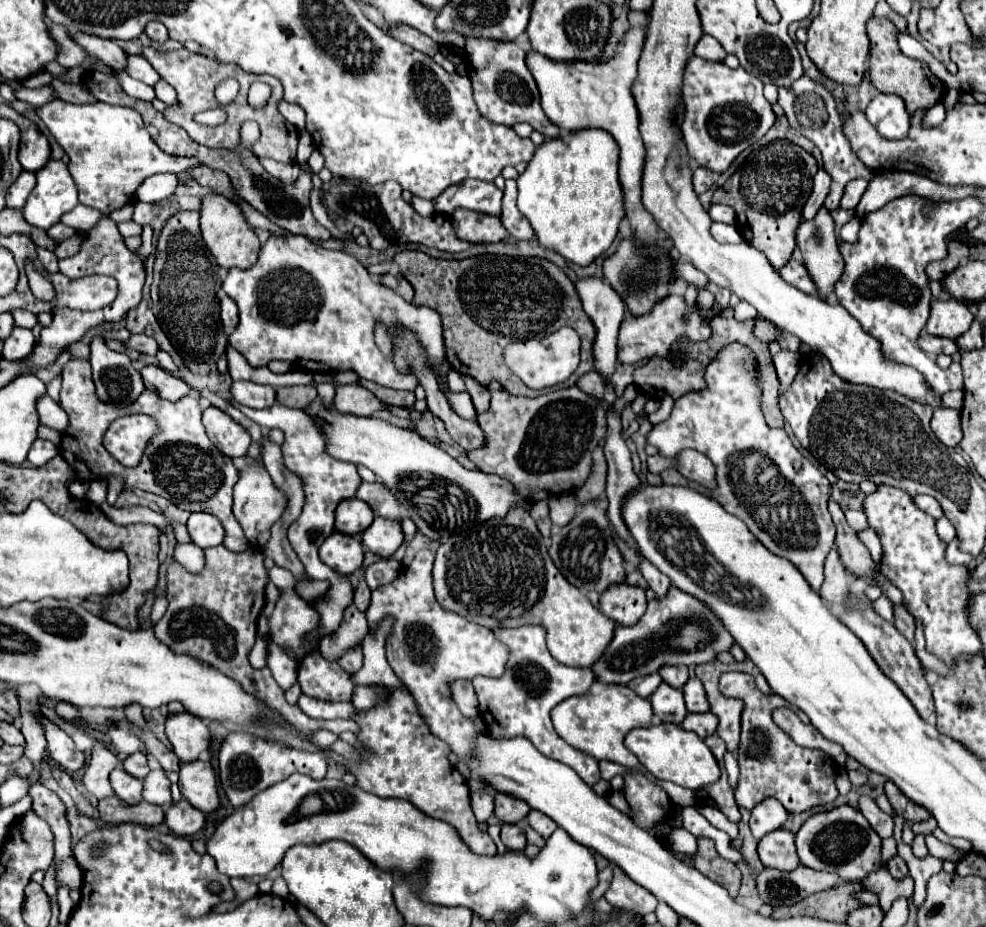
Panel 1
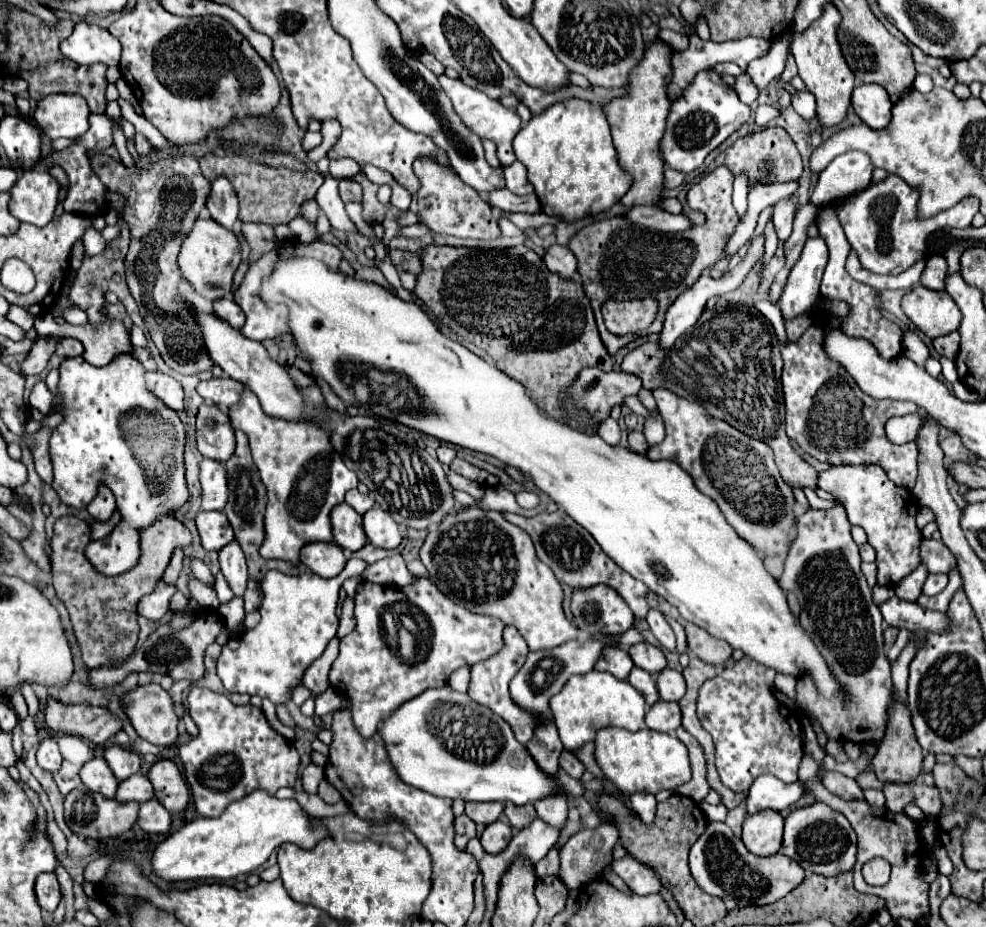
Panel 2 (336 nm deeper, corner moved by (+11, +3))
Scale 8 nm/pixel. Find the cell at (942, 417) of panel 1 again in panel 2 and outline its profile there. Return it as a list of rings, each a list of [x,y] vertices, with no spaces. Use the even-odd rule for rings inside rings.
[[[911,413],[911,415],[903,415],[903,417],[891,417],[891,421],[887,421],[885,431],[887,437],[893,443],[909,443],[915,441],[919,437],[919,429],[923,427],[925,415],[921,413]]]

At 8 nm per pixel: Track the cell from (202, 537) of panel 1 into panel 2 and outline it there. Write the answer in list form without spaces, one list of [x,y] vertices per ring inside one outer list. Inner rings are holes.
[[[199,511],[195,523],[201,537],[201,545],[207,551],[219,551],[235,537],[223,511]]]

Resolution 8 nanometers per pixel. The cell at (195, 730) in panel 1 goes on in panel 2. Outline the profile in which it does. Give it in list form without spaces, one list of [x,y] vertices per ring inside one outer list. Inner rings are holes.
[[[149,683],[137,687],[123,697],[123,707],[135,731],[145,741],[159,747],[171,747],[177,741],[179,717],[175,715],[169,693],[161,685]]]

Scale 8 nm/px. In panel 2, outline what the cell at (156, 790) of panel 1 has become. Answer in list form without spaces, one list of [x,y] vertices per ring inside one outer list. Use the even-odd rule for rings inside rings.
[[[137,773],[137,775],[131,775],[129,779],[121,781],[119,783],[119,789],[117,789],[117,797],[119,801],[137,801],[137,803],[145,803],[147,799],[153,799],[153,787],[151,787],[151,781]]]

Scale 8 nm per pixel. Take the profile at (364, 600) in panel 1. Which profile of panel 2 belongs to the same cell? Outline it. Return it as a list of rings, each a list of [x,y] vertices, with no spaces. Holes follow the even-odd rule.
[[[345,597],[343,601],[343,611],[341,611],[341,623],[339,623],[339,637],[345,637],[355,629],[355,617],[353,617],[353,599]]]

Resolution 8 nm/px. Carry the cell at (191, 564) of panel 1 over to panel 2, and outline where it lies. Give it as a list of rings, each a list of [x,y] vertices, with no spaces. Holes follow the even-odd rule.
[[[189,577],[187,587],[189,587],[189,593],[191,593],[191,599],[195,599],[201,607],[205,607],[205,609],[217,609],[219,607],[219,599],[217,599],[213,585],[203,583],[197,577]]]

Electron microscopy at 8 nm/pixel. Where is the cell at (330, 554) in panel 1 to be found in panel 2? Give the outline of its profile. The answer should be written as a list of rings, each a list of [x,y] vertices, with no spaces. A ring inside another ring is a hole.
[[[309,543],[301,549],[301,563],[323,579],[331,579],[345,569],[347,557],[335,543]]]

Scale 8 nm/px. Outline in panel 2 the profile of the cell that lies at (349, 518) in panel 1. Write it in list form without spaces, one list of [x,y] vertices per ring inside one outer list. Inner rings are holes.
[[[341,503],[331,511],[331,525],[333,539],[339,547],[357,551],[367,543],[367,535],[361,525],[361,515],[347,503]]]

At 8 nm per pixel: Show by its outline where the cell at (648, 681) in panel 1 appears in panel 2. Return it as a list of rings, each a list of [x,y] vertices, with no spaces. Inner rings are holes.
[[[619,647],[605,649],[601,661],[597,663],[597,667],[601,667],[601,665],[605,665],[605,669],[607,669],[611,675],[615,675],[619,681],[625,681],[625,679],[629,677],[631,669],[635,667],[633,661],[631,661],[631,657],[629,657],[629,653],[623,651],[623,649],[619,649]]]

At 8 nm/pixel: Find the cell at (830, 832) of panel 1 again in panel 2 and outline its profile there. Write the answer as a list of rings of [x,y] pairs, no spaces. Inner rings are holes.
[[[817,801],[813,805],[793,809],[785,819],[783,847],[789,859],[799,863],[807,873],[817,873],[823,877],[837,877],[845,871],[851,871],[857,855],[857,833],[843,813],[837,813],[829,805]]]

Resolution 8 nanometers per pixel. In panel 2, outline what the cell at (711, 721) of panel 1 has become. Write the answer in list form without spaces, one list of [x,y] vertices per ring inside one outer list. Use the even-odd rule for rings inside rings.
[[[657,701],[645,715],[645,723],[649,729],[653,731],[663,731],[663,733],[671,733],[677,727],[681,727],[681,713],[679,713],[679,705],[677,703],[665,703],[665,701]]]

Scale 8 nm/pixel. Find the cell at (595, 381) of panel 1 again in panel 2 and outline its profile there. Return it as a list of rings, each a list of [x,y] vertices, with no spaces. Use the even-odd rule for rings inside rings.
[[[717,167],[687,191],[689,207],[703,211],[707,215],[707,223],[701,227],[693,227],[689,231],[681,231],[673,235],[673,233],[657,233],[651,229],[643,229],[641,225],[633,225],[633,221],[629,221],[627,217],[613,217],[583,227],[569,241],[569,249],[579,261],[579,275],[583,279],[583,289],[591,299],[591,307],[595,311],[603,345],[611,353],[611,357],[615,357],[619,349],[623,349],[627,343],[635,341],[637,337],[659,333],[663,329],[663,317],[667,307],[683,291],[687,291],[705,269],[711,269],[717,261],[723,259],[725,239],[735,231],[735,225],[739,221],[731,205],[733,179],[735,175],[727,167]],[[607,297],[617,301],[631,297],[639,297],[639,299],[653,297],[659,303],[659,311],[655,315],[655,321],[643,333],[617,337],[613,333],[605,333],[601,307],[607,301]]]

